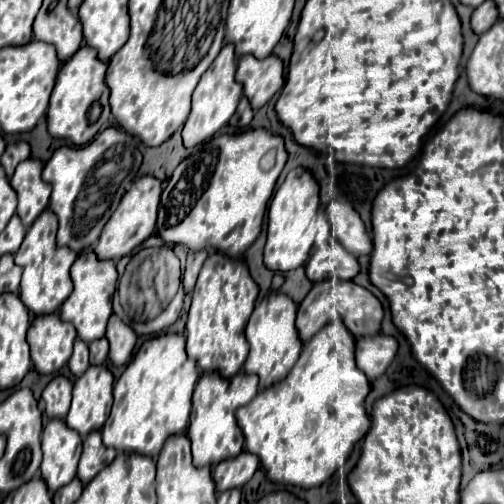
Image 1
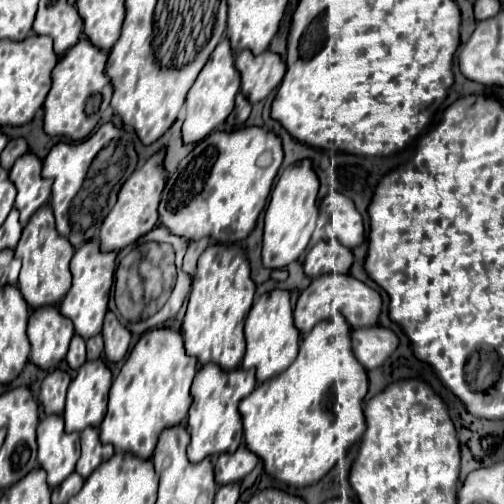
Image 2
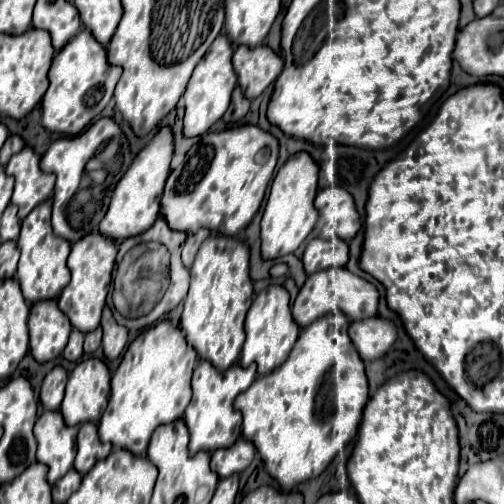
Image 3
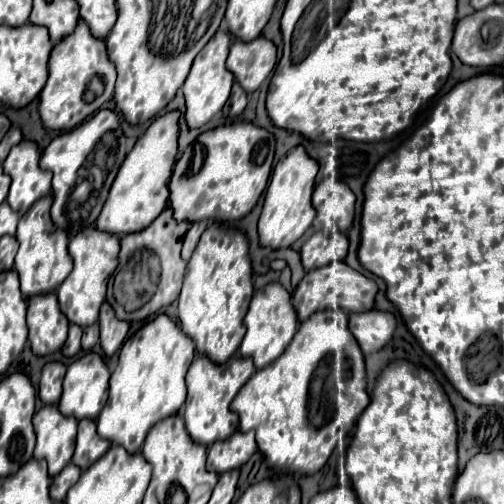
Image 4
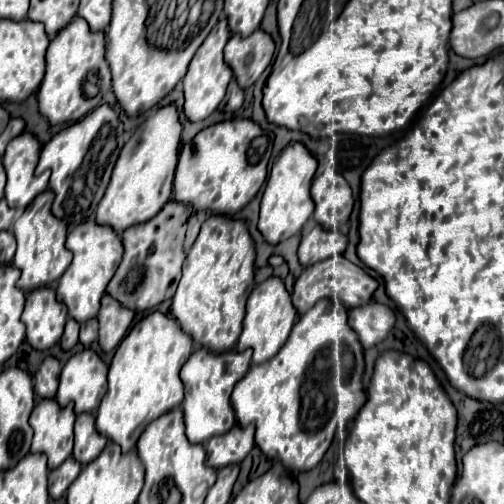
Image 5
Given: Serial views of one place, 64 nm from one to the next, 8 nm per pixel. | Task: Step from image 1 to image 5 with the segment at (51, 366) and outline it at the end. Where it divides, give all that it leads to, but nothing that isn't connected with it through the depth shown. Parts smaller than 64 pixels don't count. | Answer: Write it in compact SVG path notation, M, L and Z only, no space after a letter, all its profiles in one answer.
M46 286L26 294L26 308L22 314L26 324L26 340L36 350L48 350L60 342L68 312L56 298L56 290Z

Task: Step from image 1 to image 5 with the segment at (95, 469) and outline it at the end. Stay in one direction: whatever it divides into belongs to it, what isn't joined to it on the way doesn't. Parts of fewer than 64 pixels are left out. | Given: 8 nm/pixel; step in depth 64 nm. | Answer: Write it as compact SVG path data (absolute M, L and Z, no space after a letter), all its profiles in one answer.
M78 414L74 426L74 460L84 466L92 462L106 446L106 438L96 432L94 414Z

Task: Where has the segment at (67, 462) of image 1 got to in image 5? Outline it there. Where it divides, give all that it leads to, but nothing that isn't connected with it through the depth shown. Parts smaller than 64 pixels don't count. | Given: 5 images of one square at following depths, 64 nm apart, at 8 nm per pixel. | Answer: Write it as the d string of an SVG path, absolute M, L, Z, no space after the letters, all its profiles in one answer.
M40 400L30 416L34 428L32 452L48 456L48 468L58 468L72 456L74 448L74 420L72 408L60 408L56 400Z

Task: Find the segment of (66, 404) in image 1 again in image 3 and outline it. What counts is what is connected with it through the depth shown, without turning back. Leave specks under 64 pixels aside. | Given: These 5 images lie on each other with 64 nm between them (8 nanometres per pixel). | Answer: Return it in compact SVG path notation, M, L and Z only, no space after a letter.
M62 366L50 370L40 386L40 402L44 410L58 410L64 398L64 386L68 382L68 372Z

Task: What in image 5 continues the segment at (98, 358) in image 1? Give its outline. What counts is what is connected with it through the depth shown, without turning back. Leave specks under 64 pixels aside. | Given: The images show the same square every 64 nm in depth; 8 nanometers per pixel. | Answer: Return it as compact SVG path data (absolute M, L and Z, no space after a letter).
M92 318L80 326L80 344L88 348L96 338L98 338L98 320Z

